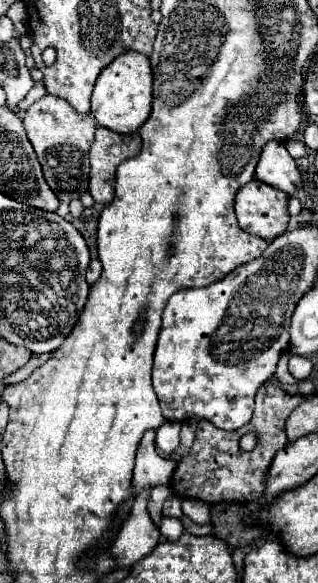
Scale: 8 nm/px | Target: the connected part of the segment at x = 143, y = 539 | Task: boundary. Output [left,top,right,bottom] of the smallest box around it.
[111,487,159,567]

